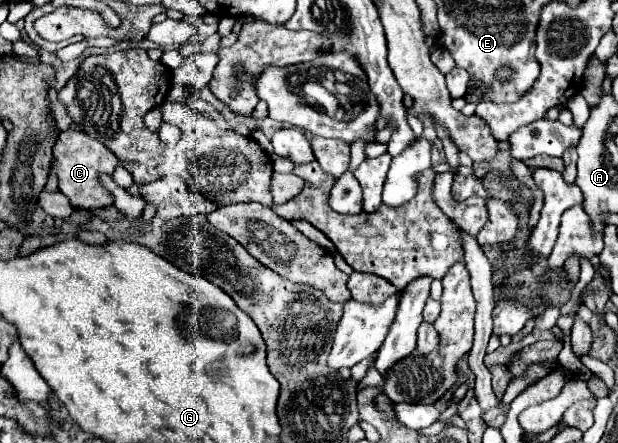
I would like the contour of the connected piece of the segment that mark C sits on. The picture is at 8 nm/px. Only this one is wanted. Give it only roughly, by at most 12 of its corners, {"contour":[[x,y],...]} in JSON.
{"contour":[[76,130],[52,150],[58,190],[74,208],[114,202],[100,184],[118,158]]}

